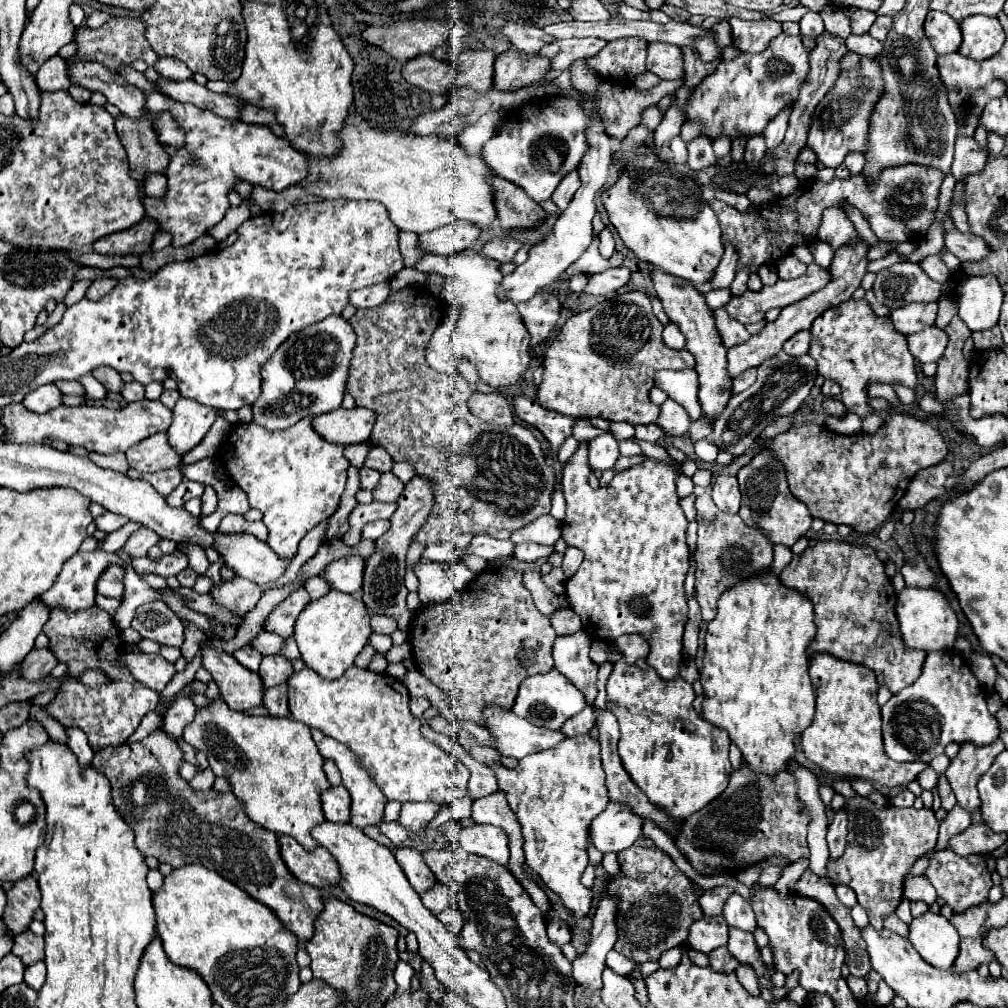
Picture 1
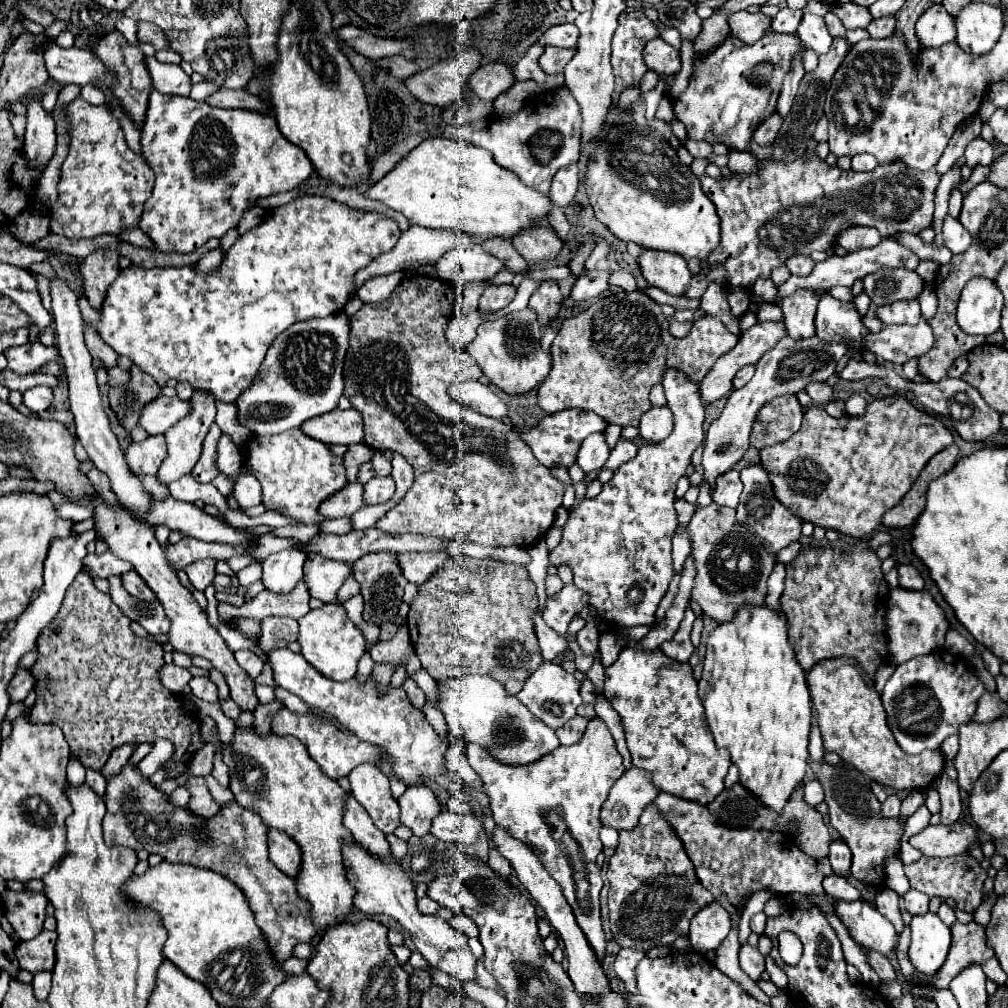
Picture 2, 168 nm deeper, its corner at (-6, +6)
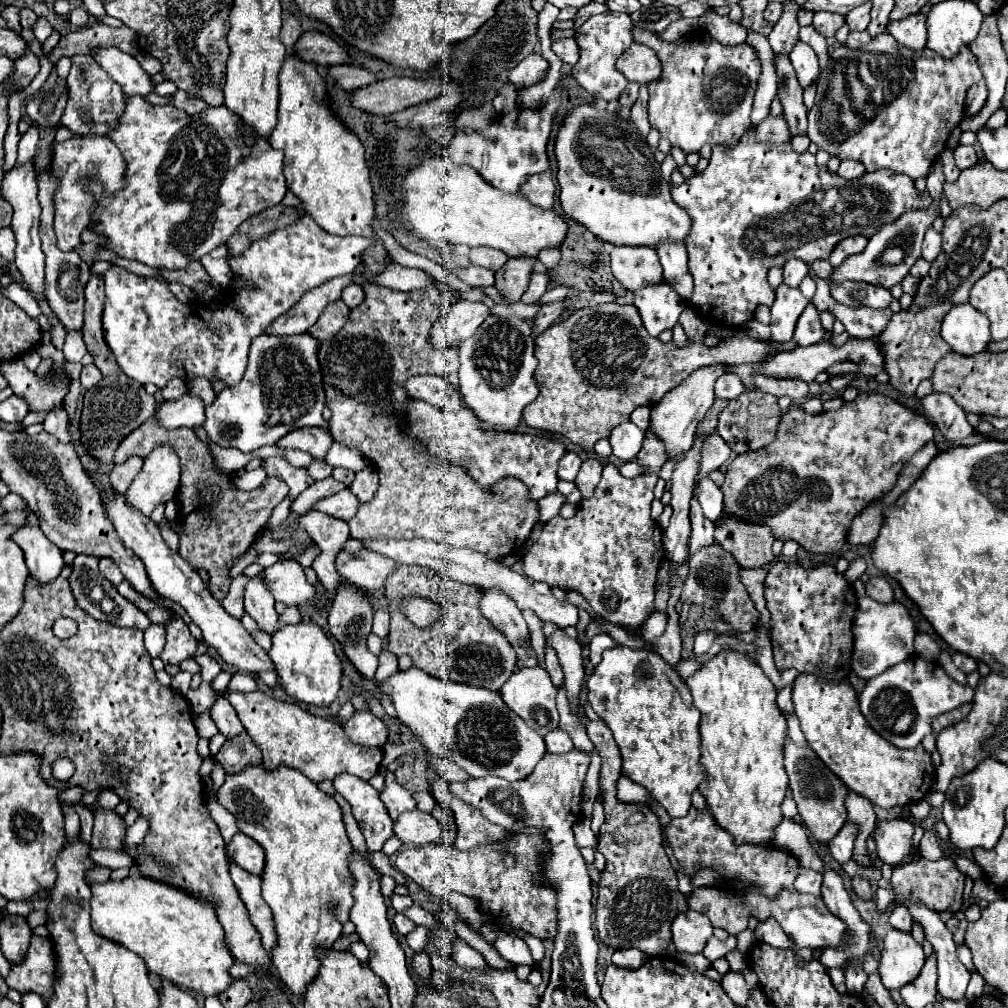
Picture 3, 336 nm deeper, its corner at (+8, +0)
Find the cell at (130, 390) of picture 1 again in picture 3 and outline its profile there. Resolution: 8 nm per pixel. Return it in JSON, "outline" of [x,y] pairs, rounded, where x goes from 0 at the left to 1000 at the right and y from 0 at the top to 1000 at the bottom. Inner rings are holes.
{"outline":[[[87,362],[87,364],[81,366],[81,372],[79,372],[81,384],[89,386],[89,384],[93,384],[99,376],[101,376],[101,370],[99,370],[99,366],[97,366],[95,362]]]}

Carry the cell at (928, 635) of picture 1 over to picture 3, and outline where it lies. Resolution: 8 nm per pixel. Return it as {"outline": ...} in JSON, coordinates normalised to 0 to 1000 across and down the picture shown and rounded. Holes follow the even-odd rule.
{"outline":[[[861,590],[851,592],[851,606],[847,614],[847,652],[845,664],[855,674],[865,674],[879,664],[895,658],[907,650],[907,634],[909,634],[909,618],[903,612],[903,606],[895,598],[869,598],[861,594]]]}

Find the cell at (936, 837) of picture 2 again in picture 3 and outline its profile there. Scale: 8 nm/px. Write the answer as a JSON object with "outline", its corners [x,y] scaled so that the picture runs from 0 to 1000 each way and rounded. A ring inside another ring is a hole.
{"outline":[[[871,814],[869,822],[869,842],[877,856],[895,856],[897,852],[913,852],[913,840],[905,838],[907,820],[903,814]]]}

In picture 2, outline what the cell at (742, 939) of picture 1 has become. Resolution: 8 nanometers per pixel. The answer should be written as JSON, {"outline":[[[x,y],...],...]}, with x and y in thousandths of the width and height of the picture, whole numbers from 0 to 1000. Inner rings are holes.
{"outline":[[[736,938],[734,939],[734,959],[744,971],[752,973],[754,967],[758,965],[758,947],[750,939]]]}

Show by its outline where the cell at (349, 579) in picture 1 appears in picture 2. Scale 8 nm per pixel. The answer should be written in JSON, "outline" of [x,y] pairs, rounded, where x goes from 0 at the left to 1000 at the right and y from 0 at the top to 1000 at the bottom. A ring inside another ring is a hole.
{"outline":[[[323,553],[304,555],[302,559],[302,578],[306,582],[308,592],[317,594],[319,598],[333,596],[333,586],[347,570],[347,561],[339,561],[337,557],[323,557]]]}

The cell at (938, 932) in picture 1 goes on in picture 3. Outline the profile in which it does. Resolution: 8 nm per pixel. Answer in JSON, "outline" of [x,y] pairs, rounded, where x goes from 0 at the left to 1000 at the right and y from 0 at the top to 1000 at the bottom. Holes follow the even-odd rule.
{"outline":[[[883,922],[875,936],[875,951],[871,965],[879,981],[893,981],[913,967],[917,959],[917,941],[905,926]]]}

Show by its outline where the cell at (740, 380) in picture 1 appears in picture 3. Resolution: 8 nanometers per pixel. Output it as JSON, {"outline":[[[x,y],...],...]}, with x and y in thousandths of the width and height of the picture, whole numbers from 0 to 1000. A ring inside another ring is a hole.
{"outline":[[[718,370],[716,374],[712,374],[710,378],[710,394],[716,394],[716,396],[730,396],[734,390],[738,390],[738,382],[734,378],[732,372],[726,372],[726,370]]]}

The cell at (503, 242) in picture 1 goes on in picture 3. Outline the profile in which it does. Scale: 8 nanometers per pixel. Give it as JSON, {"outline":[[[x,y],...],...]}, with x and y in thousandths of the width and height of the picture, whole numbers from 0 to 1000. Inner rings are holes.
{"outline":[[[470,245],[470,247],[466,247],[466,259],[470,263],[494,269],[504,259],[504,253],[496,247],[488,247],[488,245]]]}

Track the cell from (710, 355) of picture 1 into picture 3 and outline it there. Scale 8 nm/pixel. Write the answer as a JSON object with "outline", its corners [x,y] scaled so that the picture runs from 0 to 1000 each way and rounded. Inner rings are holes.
{"outline":[[[609,245],[607,251],[607,271],[623,287],[633,289],[635,285],[657,281],[657,265],[651,247],[645,245]]]}

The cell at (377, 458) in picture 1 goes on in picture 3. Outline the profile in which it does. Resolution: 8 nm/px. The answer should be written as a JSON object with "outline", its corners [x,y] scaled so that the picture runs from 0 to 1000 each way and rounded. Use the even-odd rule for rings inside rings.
{"outline":[[[365,463],[357,469],[353,469],[353,475],[347,481],[347,487],[357,495],[357,499],[367,497],[371,493],[373,485],[375,485],[375,471],[373,471],[371,463]]]}

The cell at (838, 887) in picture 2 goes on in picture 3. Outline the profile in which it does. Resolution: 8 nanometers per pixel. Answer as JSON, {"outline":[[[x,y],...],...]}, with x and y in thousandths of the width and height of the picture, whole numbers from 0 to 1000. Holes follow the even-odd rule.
{"outline":[[[794,860],[794,866],[788,874],[790,884],[798,884],[798,886],[804,886],[804,888],[813,888],[813,878],[815,878],[815,868],[813,866]]]}

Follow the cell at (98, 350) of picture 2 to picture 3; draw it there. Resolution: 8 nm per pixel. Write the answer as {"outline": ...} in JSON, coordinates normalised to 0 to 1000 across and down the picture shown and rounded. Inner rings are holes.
{"outline":[[[38,172],[38,199],[42,203],[42,215],[40,215],[40,237],[42,237],[42,249],[46,253],[46,295],[52,305],[52,309],[58,313],[65,328],[81,328],[81,309],[83,309],[83,285],[89,275],[89,265],[83,261],[73,249],[60,249],[56,245],[56,233],[52,229],[54,219],[54,203],[52,193],[58,180],[50,172]]]}

